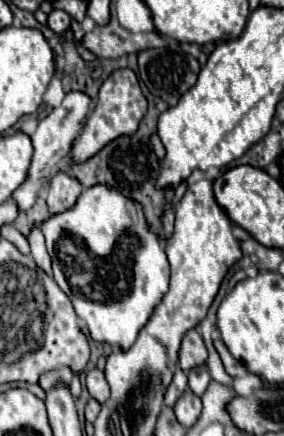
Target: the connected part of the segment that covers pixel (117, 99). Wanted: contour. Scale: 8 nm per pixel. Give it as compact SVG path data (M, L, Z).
M117 69L113 71L101 85L99 97L95 101L93 111L89 113L89 117L83 123L83 133L79 135L79 139L73 143L71 149L71 161L81 163L87 161L89 157L93 157L97 151L101 151L109 141L113 141L119 135L131 135L135 133L139 121L143 119L147 111L147 101L141 93L141 87L137 83L137 77L131 69Z

